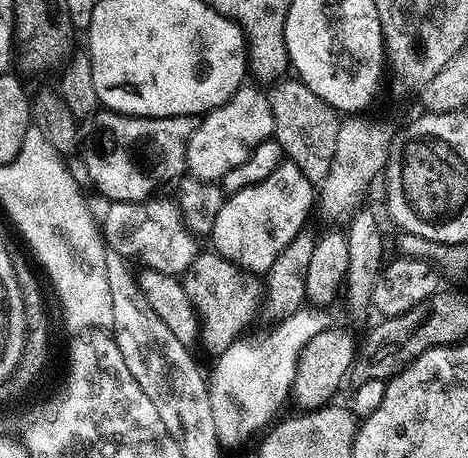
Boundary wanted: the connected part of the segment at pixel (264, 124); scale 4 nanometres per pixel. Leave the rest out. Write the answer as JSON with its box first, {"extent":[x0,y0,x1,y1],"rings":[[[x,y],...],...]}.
{"extent":[185,89,275,182],"rings":[[[238,89],[227,102],[212,109],[196,124],[187,144],[185,169],[190,176],[202,181],[222,182],[223,177],[233,171],[233,167],[241,167],[241,163],[249,159],[259,144],[272,140],[275,131],[273,111],[269,107],[266,92],[259,89]]]}

